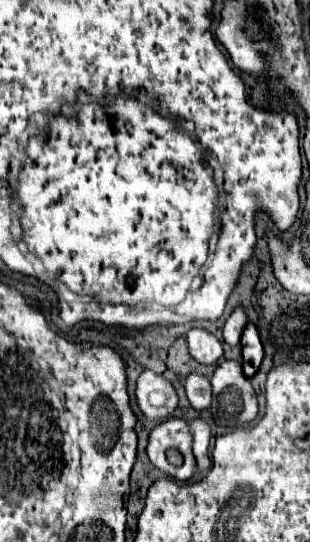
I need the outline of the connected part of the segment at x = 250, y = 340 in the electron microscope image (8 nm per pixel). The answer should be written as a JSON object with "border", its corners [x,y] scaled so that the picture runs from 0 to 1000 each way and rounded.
{"border":[[[797,596],[784,622],[777,622],[777,637],[784,637],[784,688],[797,696],[816,696],[842,673],[842,662],[848,662],[842,622],[816,596]]]}

